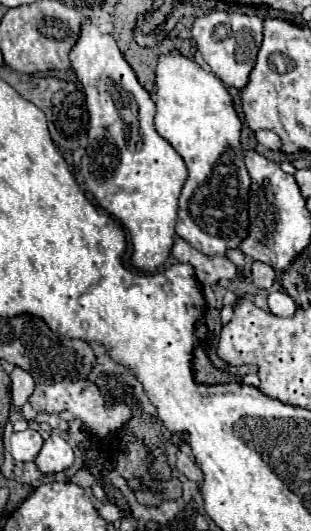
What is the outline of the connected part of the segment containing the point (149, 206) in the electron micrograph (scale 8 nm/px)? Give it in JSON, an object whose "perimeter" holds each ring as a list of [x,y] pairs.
{"perimeter":[[[88,22],[82,26],[80,40],[70,52],[72,70],[82,84],[88,110],[88,148],[80,162],[80,174],[84,178],[86,190],[98,200],[98,204],[122,222],[132,240],[132,262],[144,272],[154,272],[162,266],[170,254],[176,240],[176,216],[178,216],[178,196],[188,178],[188,170],[180,154],[156,132],[154,128],[154,102],[138,82],[134,70],[124,60],[116,46],[116,40],[108,34],[100,34],[96,24]]]}

